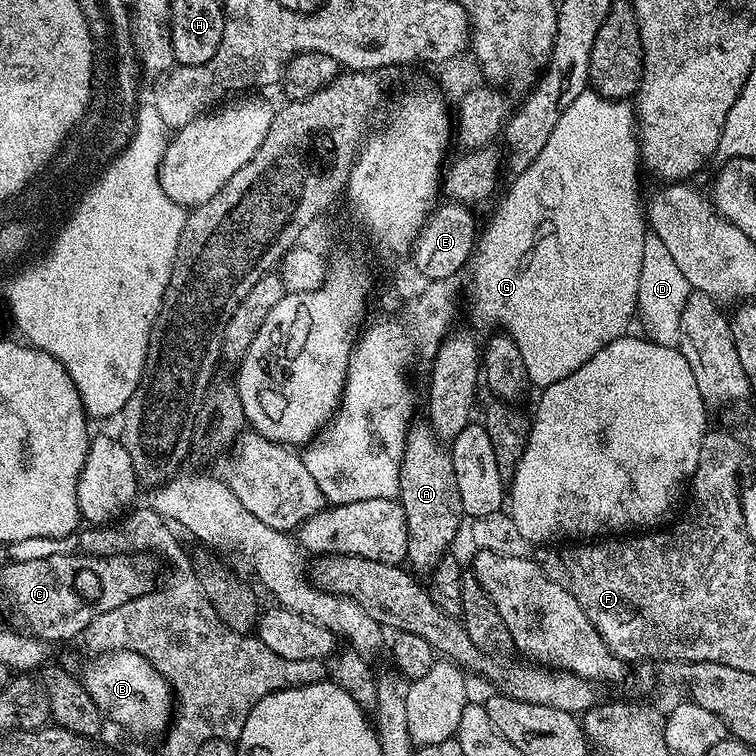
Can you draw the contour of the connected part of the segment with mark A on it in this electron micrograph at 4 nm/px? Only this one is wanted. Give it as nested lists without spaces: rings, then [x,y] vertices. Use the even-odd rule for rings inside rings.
[[[416,422],[409,427],[400,467],[398,499],[408,527],[407,563],[417,573],[431,573],[437,562],[449,555],[451,548],[448,547],[455,542],[460,523],[465,523],[466,517],[462,494],[458,494],[458,478],[454,474],[452,453],[427,422]]]

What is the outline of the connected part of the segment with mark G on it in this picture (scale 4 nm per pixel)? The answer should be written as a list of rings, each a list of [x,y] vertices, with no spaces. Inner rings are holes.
[[[586,90],[586,91],[585,91],[585,92],[583,92],[583,93],[582,93],[582,94],[578,94],[578,98],[574,98],[574,102],[570,102],[570,106],[566,106],[566,110],[565,110],[565,111],[564,111],[564,113],[563,113],[563,114],[562,114],[562,118],[558,118],[558,122],[557,122],[557,123],[556,123],[556,125],[555,125],[555,126],[554,126],[554,134],[550,134],[550,138],[546,138],[546,146],[542,146],[542,154],[538,154],[538,158],[534,158],[534,162],[533,162],[533,163],[532,163],[532,165],[530,165],[530,167],[529,167],[529,168],[527,168],[527,169],[526,169],[526,170],[525,170],[525,171],[524,171],[524,173],[522,173],[522,174],[521,174],[521,176],[517,176],[517,177],[515,177],[515,179],[513,179],[513,180],[512,180],[512,181],[511,181],[511,182],[512,182],[512,183],[513,183],[513,184],[512,184],[512,185],[510,185],[510,186],[509,186],[509,188],[508,188],[508,193],[506,193],[506,194],[505,194],[505,196],[504,196],[504,201],[502,201],[502,202],[501,202],[501,204],[500,204],[500,205],[498,205],[498,206],[497,206],[497,208],[496,208],[496,213],[494,213],[494,214],[493,214],[493,216],[492,216],[492,221],[490,221],[490,222],[489,222],[489,224],[488,224],[488,229],[486,229],[486,230],[485,230],[485,232],[484,232],[484,229],[483,229],[483,231],[481,231],[481,232],[480,232],[480,233],[479,233],[479,236],[478,236],[478,241],[477,241],[477,243],[476,243],[476,245],[475,245],[475,247],[474,247],[474,251],[473,251],[473,253],[472,253],[472,256],[471,256],[471,259],[470,259],[470,269],[471,269],[471,268],[472,268],[472,308],[473,308],[473,310],[474,310],[474,311],[476,311],[476,316],[477,316],[477,318],[478,318],[478,319],[480,319],[480,320],[485,320],[485,322],[486,322],[486,323],[488,323],[488,324],[501,324],[501,326],[502,326],[502,327],[504,327],[504,328],[501,328],[501,329],[503,329],[503,331],[504,331],[504,332],[505,332],[505,333],[507,333],[507,335],[510,335],[510,336],[512,336],[512,337],[513,337],[513,339],[515,339],[515,340],[516,340],[516,345],[517,345],[517,346],[518,346],[518,351],[520,351],[520,352],[521,352],[521,353],[522,353],[522,362],[526,362],[526,374],[527,374],[527,375],[528,375],[528,378],[529,378],[529,381],[531,381],[531,383],[532,383],[532,384],[533,384],[533,385],[535,385],[535,387],[536,387],[536,384],[537,384],[537,386],[538,386],[538,387],[537,387],[537,389],[540,389],[540,390],[543,390],[543,389],[545,389],[545,388],[548,388],[548,387],[550,387],[550,385],[552,385],[552,384],[553,384],[553,383],[554,383],[554,382],[562,382],[562,378],[566,378],[566,377],[567,377],[567,376],[569,376],[569,375],[570,375],[570,374],[574,374],[574,370],[578,370],[578,366],[582,366],[582,365],[583,365],[583,364],[584,364],[584,363],[585,363],[585,362],[587,362],[587,360],[589,360],[589,359],[590,359],[590,358],[591,358],[591,356],[593,356],[593,355],[594,355],[594,354],[598,354],[598,350],[602,350],[602,346],[606,346],[606,345],[607,345],[607,344],[609,344],[609,343],[610,343],[610,342],[614,342],[614,341],[615,341],[615,340],[616,340],[616,339],[617,339],[617,338],[618,338],[618,337],[619,337],[619,336],[627,336],[627,335],[629,335],[629,332],[630,332],[630,329],[631,329],[631,328],[628,328],[628,327],[630,327],[630,326],[631,326],[631,324],[632,324],[632,316],[633,316],[633,320],[634,320],[634,317],[635,317],[635,316],[636,316],[636,315],[637,315],[637,312],[638,312],[638,311],[637,311],[637,300],[638,300],[638,298],[639,298],[639,296],[638,296],[638,278],[639,278],[639,275],[640,275],[640,273],[641,273],[641,261],[642,261],[642,246],[643,246],[643,240],[644,240],[644,235],[645,235],[645,233],[646,233],[646,212],[645,212],[645,209],[644,209],[644,208],[643,208],[643,207],[642,207],[642,196],[641,196],[641,200],[640,200],[640,188],[639,188],[639,186],[638,186],[638,185],[636,185],[636,164],[637,164],[637,168],[638,168],[638,163],[639,163],[639,160],[640,160],[640,145],[639,145],[639,143],[638,143],[638,137],[637,137],[637,135],[636,135],[636,118],[635,118],[635,115],[634,115],[634,108],[633,108],[633,105],[632,105],[632,104],[631,104],[631,103],[629,103],[629,101],[628,101],[628,100],[627,100],[627,99],[625,99],[625,100],[609,100],[609,99],[608,99],[608,97],[606,97],[606,96],[601,96],[601,95],[600,95],[600,93],[599,93],[599,92],[597,92],[597,91],[595,91],[595,90]]]

